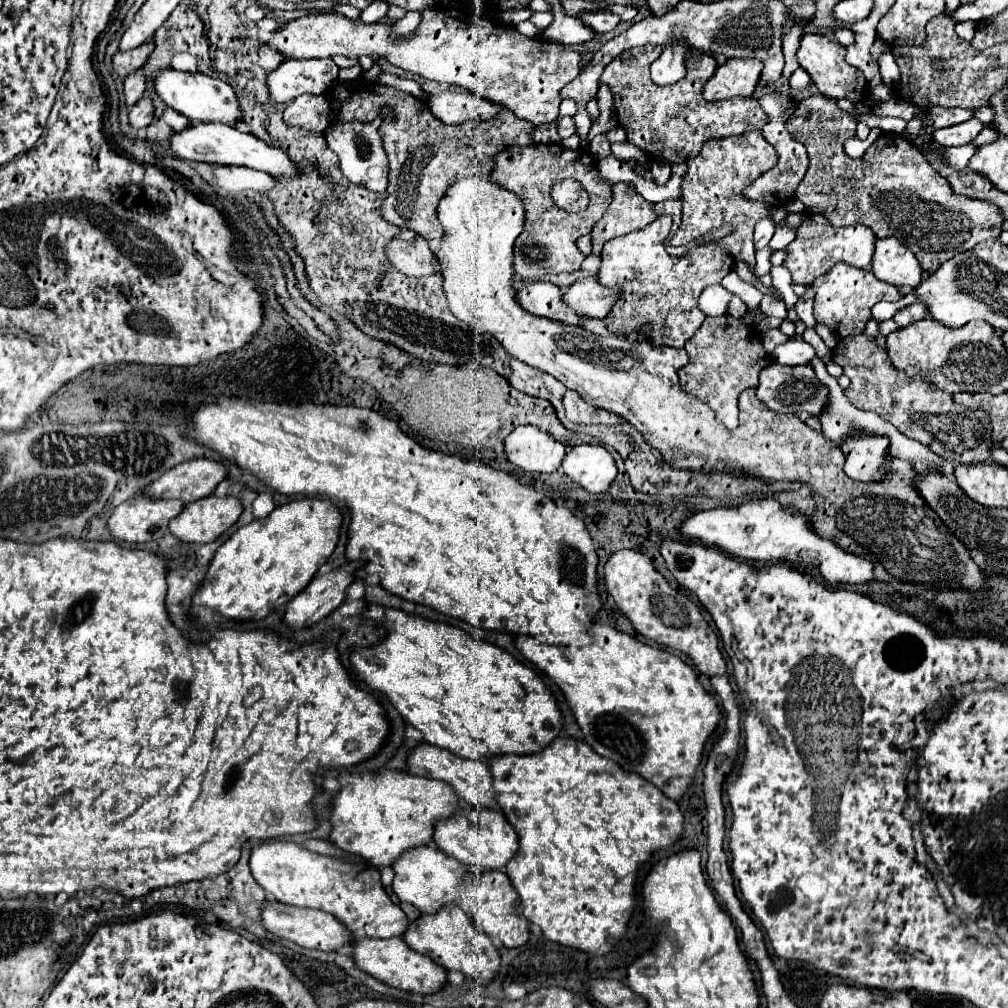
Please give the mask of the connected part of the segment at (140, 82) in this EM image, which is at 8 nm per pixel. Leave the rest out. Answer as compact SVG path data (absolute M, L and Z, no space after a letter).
M135 70L125 78L125 100L127 106L133 106L137 100L143 98L147 86L147 74L143 70Z

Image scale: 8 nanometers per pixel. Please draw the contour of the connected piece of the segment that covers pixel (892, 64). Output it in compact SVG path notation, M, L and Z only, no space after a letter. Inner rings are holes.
M890 51L881 56L878 64L882 80L885 84L896 84L899 81L899 68Z

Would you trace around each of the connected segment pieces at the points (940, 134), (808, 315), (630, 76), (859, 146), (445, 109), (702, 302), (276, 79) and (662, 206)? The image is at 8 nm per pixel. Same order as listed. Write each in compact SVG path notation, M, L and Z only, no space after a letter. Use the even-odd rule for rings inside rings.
M971 118L967 122L955 124L955 126L935 130L933 140L937 140L943 146L963 146L963 144L969 144L983 128L985 128L983 122L979 122L977 118Z
M807 286L807 292L805 292L795 304L795 312L799 314L799 318L801 318L807 326L813 326L813 324L815 324L815 318L813 318L814 298L815 290L813 290L813 286Z
M647 44L625 50L601 74L601 82L613 92L613 108L619 126L625 128L627 140L645 150L651 160L681 164L695 158L701 146L711 138L739 136L747 130L761 130L767 122L757 98L733 98L723 102L707 102L701 94L705 82L713 76L717 62L709 52L687 52L687 76L671 86L657 86L649 78L649 66L662 53L661 46Z
M879 128L871 130L869 136L864 141L854 141L854 138L848 139L844 144L846 154L851 158L859 158L864 152L877 140L879 136Z
M445 90L429 100L429 108L445 124L461 124L477 118L493 118L501 110L499 104L477 98L467 90Z
M721 284L707 286L703 290L703 296L699 296L699 308L707 316L721 316L727 312L731 298L733 298L733 294L729 290L725 290Z
M331 58L323 60L287 60L267 78L271 98L277 104L291 102L301 94L323 94L331 88L337 66Z
M679 200L659 202L659 204L655 204L655 212L657 214L669 214L673 218L673 228L671 228L671 234L669 234L669 238L671 238L677 232L679 222L681 222L681 206L679 206Z

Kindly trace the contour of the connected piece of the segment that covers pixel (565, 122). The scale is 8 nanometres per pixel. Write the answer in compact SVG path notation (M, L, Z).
M570 116L563 117L563 119L560 120L560 122L558 123L557 131L562 139L566 139L573 135L576 132L576 126L575 123L573 122L572 117Z

